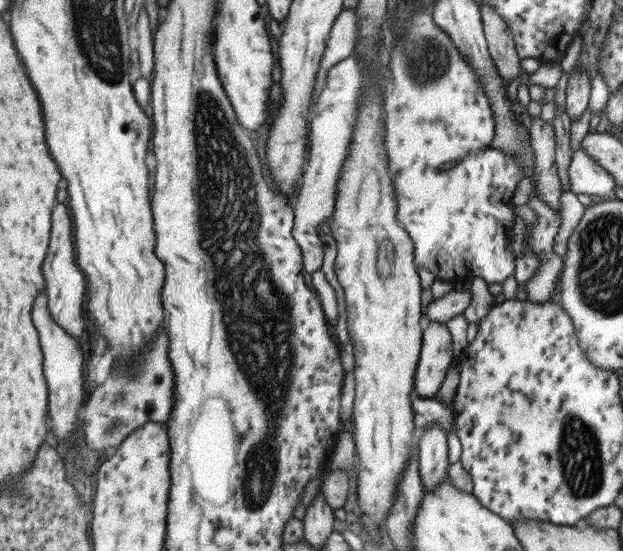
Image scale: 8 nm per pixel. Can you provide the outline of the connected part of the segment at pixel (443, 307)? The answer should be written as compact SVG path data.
M454 289L451 292L434 298L424 309L424 315L430 322L445 323L451 317L462 313L470 303L470 290Z

